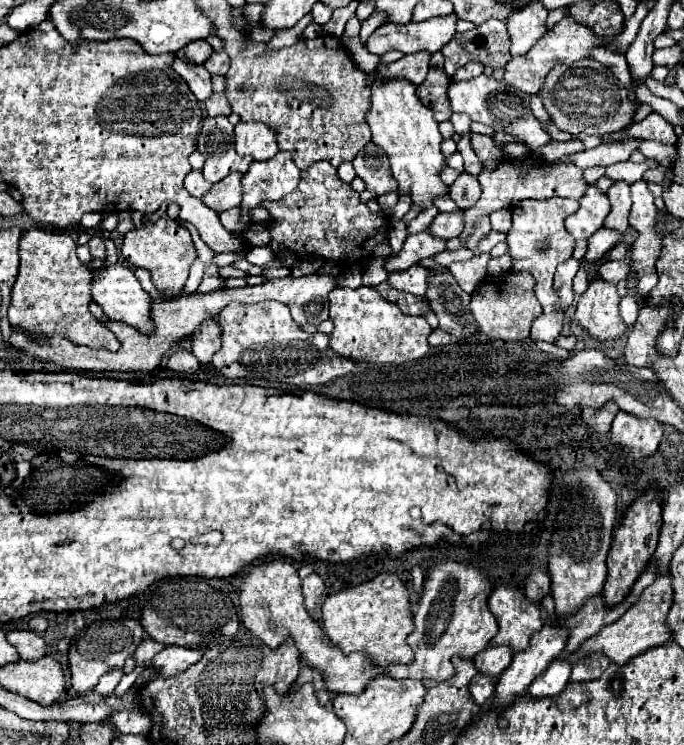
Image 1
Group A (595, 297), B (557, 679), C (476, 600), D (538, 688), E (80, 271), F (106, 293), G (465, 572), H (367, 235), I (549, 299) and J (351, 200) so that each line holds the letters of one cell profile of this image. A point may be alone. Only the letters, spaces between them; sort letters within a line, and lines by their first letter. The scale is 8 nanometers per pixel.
A
B D
C G
E
F
H J
I

